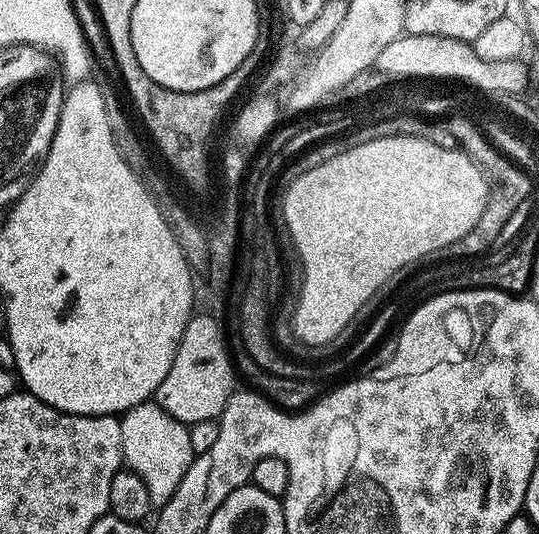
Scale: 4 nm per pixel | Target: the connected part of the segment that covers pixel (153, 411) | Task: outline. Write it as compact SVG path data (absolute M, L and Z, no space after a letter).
M153 401L136 405L132 410L125 412L121 416L121 420L122 457L125 466L140 477L140 481L148 489L148 497L150 498L151 504L161 505L167 503L172 497L172 493L176 493L176 485L180 485L184 473L188 473L190 462L194 460L195 454L192 449L192 441L190 440L189 426L180 421L176 421L176 417L164 413L164 409L160 409L157 403Z

